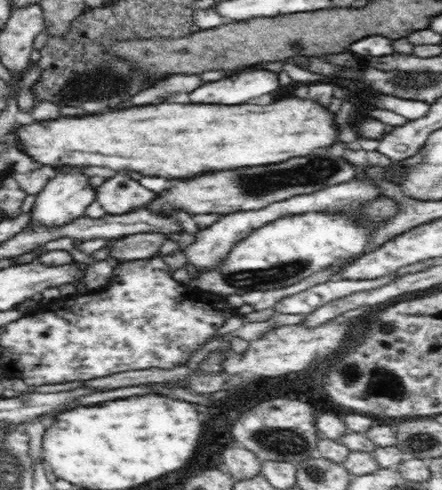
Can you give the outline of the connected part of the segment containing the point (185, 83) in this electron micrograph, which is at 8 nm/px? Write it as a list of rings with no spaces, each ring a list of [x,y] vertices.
[[[172,75],[167,80],[157,83],[153,88],[141,90],[136,96],[132,96],[131,101],[132,104],[140,106],[158,104],[158,102],[172,100],[176,94],[190,94],[200,84],[197,76]]]

